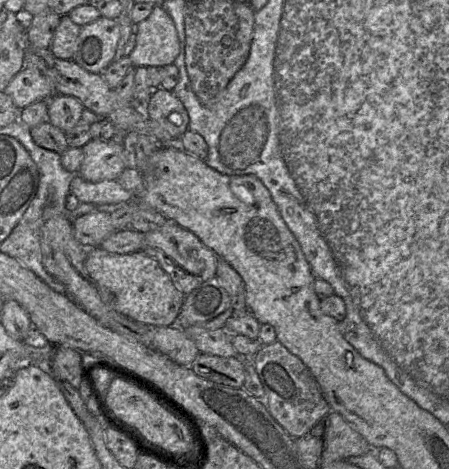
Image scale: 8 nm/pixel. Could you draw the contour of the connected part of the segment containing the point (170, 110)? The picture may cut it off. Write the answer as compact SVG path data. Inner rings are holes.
M161 87L153 90L146 116L159 124L173 140L179 140L189 128L189 115L183 103Z

